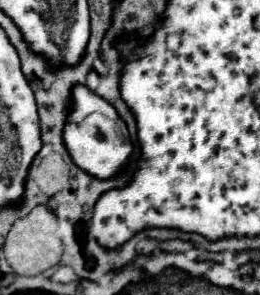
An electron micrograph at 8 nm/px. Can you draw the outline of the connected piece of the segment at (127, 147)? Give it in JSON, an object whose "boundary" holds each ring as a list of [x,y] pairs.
{"boundary":[[[74,86],[72,90],[72,114],[64,130],[64,142],[72,160],[92,176],[112,178],[124,168],[134,152],[134,144],[128,134],[126,122],[118,116],[112,104],[88,90],[86,86]]]}

